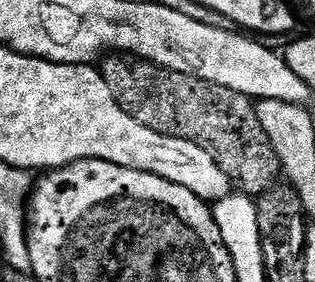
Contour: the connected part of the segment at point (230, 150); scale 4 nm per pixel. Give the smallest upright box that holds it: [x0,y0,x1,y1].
[99,56,282,196]

